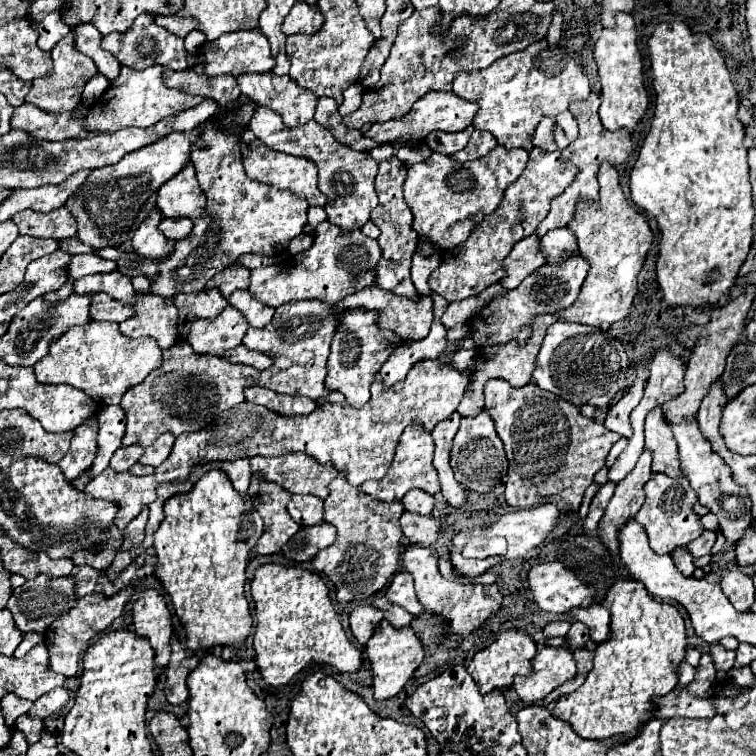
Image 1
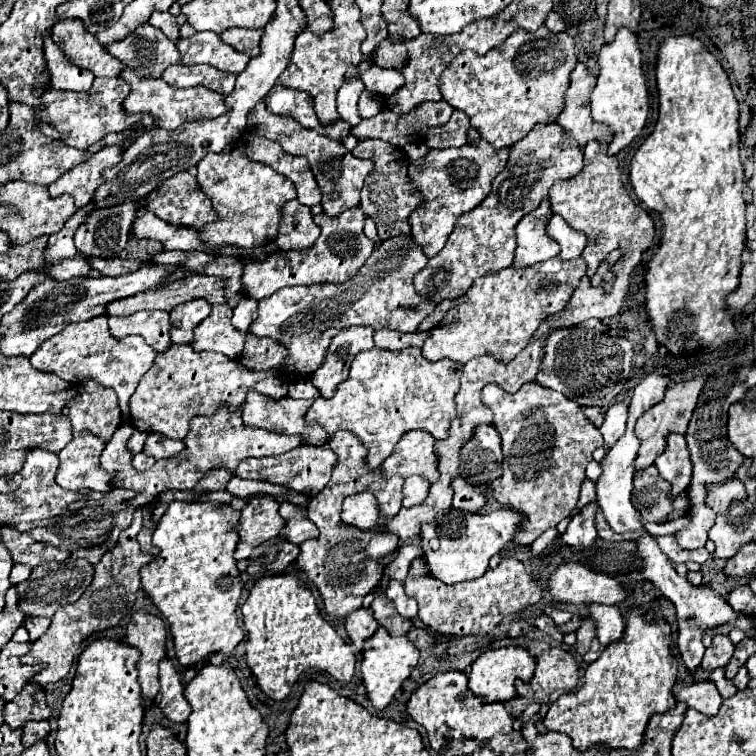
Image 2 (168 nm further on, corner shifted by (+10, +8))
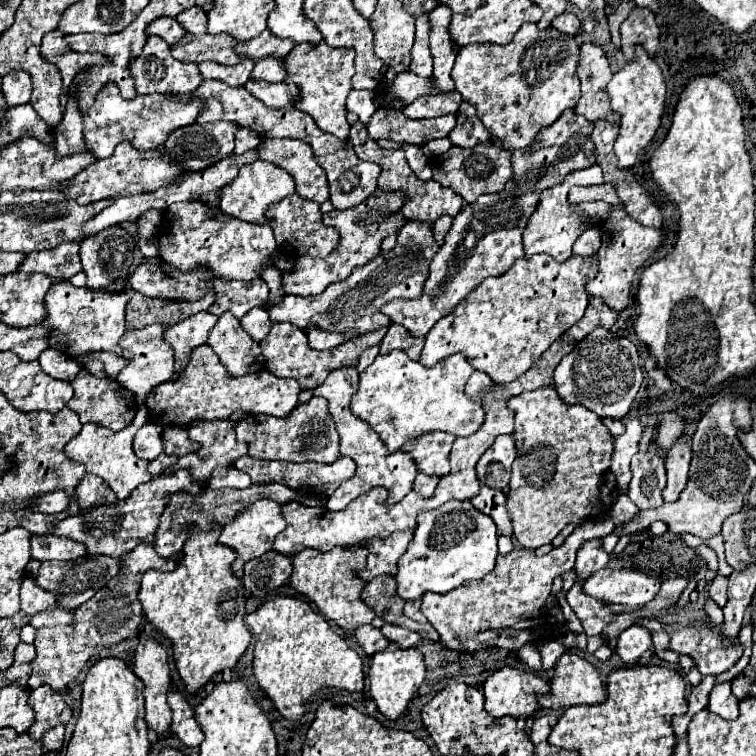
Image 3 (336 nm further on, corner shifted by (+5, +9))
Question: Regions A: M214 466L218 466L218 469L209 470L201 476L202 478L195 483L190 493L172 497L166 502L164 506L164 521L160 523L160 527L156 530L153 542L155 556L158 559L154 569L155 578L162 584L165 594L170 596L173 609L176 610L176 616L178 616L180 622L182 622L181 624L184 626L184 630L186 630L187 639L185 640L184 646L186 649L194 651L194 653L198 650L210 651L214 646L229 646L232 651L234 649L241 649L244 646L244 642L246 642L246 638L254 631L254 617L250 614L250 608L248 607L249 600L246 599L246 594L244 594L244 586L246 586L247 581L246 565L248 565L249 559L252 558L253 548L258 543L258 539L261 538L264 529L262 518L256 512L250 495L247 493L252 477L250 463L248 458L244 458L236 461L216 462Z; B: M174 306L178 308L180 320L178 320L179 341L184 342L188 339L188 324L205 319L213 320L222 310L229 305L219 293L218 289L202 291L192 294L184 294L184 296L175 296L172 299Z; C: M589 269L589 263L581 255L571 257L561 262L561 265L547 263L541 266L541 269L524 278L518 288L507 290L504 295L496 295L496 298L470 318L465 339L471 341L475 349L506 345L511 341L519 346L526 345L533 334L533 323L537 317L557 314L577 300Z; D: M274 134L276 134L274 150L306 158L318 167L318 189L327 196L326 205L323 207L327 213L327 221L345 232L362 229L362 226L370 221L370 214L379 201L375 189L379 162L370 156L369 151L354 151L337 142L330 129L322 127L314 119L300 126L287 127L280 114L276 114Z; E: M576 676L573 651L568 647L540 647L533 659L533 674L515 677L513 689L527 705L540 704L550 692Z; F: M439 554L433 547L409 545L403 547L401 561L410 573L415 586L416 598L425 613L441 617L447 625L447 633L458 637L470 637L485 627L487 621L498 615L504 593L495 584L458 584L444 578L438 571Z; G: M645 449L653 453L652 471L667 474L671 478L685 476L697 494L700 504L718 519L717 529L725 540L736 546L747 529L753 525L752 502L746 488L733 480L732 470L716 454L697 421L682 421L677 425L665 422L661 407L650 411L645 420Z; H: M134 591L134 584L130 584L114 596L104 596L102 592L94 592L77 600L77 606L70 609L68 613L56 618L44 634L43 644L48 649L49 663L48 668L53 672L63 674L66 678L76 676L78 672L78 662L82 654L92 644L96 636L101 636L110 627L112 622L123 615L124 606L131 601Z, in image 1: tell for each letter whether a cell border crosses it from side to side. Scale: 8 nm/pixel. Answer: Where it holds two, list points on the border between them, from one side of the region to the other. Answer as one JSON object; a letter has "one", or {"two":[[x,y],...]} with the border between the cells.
{"A":{"two":[[216,469],[219,469],[227,477],[230,484],[236,490],[246,493]]},"B":"one","C":"one","D":"one","E":"one","F":"one","G":{"two":[[670,425],[669,427],[677,444],[679,467],[685,475]]},"H":"one"}

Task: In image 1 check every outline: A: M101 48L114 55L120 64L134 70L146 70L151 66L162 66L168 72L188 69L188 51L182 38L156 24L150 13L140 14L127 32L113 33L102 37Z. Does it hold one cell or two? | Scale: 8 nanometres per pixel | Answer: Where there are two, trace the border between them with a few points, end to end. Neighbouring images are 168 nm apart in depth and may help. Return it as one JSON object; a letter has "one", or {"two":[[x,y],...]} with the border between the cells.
{"A":"one"}

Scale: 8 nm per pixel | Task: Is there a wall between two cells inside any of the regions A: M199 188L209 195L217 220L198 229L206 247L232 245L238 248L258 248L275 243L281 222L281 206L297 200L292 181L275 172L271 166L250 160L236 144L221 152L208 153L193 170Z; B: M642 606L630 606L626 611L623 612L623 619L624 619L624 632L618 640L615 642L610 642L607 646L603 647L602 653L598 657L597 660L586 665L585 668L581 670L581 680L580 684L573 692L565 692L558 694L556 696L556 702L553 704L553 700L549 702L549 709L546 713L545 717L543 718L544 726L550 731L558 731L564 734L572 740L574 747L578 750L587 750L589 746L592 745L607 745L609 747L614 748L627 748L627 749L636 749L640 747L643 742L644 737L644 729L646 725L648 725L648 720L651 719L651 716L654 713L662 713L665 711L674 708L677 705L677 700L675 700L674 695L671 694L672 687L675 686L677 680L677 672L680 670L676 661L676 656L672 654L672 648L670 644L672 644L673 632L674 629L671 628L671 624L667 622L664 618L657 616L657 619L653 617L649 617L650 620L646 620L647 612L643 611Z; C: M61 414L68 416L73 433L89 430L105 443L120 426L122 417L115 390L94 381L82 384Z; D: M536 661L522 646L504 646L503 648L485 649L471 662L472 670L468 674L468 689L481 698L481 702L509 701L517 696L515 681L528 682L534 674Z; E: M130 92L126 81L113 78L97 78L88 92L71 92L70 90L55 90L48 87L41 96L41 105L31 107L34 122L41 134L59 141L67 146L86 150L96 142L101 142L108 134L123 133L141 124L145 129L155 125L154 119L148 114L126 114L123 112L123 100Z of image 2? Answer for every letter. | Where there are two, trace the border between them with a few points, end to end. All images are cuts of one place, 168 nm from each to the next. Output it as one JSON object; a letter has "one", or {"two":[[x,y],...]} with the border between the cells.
{"A":"one","B":"one","C":"one","D":"one","E":"one"}

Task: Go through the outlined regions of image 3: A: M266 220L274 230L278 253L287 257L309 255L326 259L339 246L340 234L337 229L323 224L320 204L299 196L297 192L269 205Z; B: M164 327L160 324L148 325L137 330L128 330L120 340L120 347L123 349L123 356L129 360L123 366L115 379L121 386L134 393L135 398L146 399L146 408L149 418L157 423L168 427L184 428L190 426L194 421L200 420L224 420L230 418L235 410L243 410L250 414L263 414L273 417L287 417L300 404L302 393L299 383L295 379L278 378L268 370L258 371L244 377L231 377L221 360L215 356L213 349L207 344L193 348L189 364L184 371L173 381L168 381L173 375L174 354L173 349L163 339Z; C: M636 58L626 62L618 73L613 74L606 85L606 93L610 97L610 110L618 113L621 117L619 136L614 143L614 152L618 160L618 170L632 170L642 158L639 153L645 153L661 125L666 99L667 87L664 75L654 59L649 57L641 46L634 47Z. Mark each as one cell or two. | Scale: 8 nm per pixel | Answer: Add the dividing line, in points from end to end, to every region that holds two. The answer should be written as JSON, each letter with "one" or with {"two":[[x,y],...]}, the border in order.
{"A":"one","B":{"two":[[168,381],[159,384],[146,398]]},"C":"one"}

